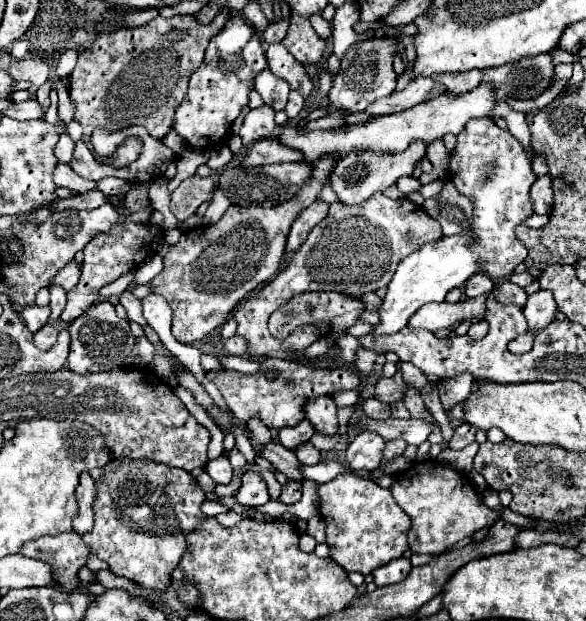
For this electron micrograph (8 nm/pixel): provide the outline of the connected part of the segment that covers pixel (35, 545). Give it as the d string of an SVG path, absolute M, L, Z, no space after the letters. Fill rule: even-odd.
M75 532L43 536L23 544L21 556L47 562L55 570L55 582L67 592L79 586L79 570L87 564L91 548Z

